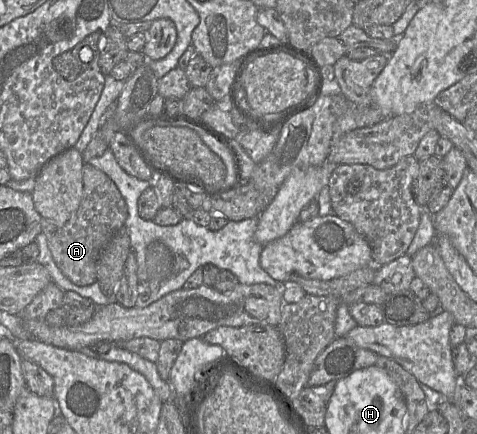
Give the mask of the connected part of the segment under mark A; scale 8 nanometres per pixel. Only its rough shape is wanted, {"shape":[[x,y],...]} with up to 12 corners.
{"shape":[[85,163],[83,196],[63,225],[41,219],[57,267],[97,279],[103,248],[128,210],[114,182]]}

